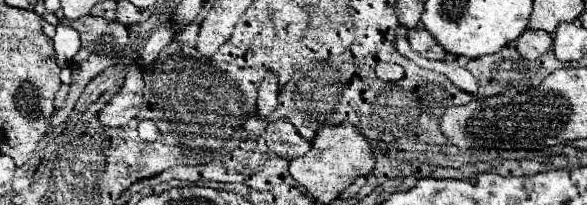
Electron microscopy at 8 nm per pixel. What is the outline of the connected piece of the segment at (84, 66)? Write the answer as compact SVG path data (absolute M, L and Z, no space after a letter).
M83 16L81 20L69 22L69 26L73 26L81 34L81 50L73 58L73 64L75 64L75 80L71 82L71 92L69 92L63 108L55 110L53 124L65 124L65 116L69 116L69 112L73 112L73 100L75 100L75 104L77 104L77 100L81 100L81 94L85 92L85 88L101 72L105 72L101 68L119 66L125 60L123 52L125 52L127 42L129 42L129 28L125 28L123 24L117 24L117 20L115 22L107 22L107 20L101 20L101 18L95 18L95 16Z

